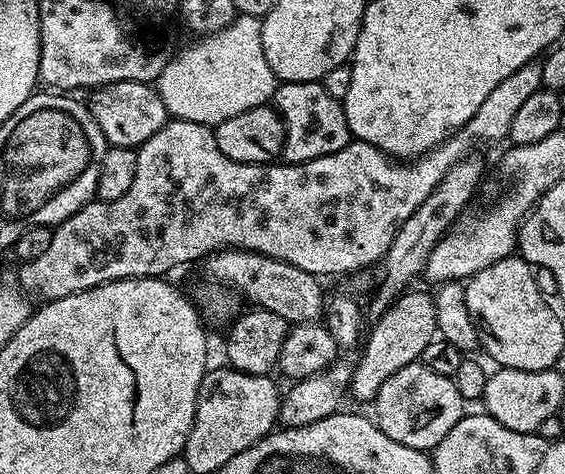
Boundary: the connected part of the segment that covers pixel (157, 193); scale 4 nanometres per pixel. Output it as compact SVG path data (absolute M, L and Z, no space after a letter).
M539 60L518 67L514 75L502 79L502 83L486 95L482 107L478 107L475 115L458 132L415 159L390 157L370 143L352 139L342 151L322 155L322 159L310 159L310 163L247 165L218 151L218 139L209 126L170 119L136 149L138 168L130 191L126 191L122 199L113 201L93 199L70 219L55 226L48 250L39 259L19 266L19 288L33 298L56 301L66 295L81 293L83 289L104 285L107 281L164 277L175 265L199 262L218 249L249 249L294 263L294 267L302 267L302 271L321 279L336 277L339 273L356 273L367 265L375 266L386 255L398 227L402 227L434 187L442 183L446 171L473 152L479 141L504 141L522 103L541 87Z

